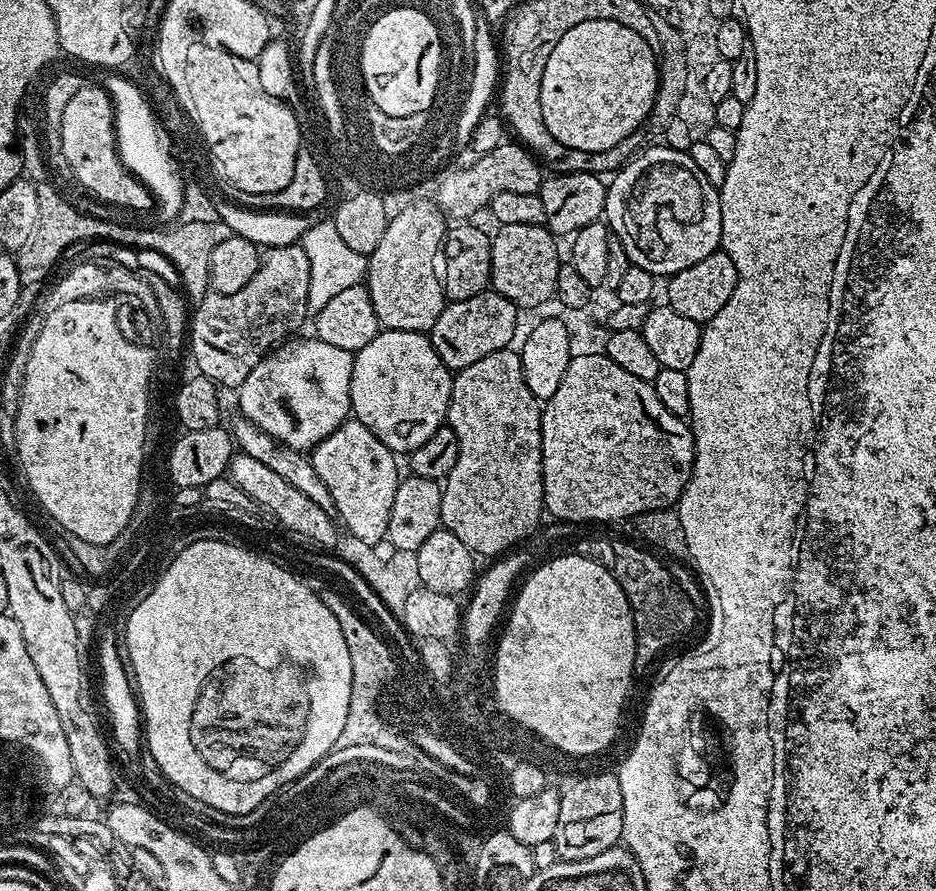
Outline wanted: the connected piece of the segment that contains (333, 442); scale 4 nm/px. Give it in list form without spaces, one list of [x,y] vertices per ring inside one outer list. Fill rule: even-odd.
[[[348,418],[326,439],[318,442],[310,452],[310,459],[318,477],[326,484],[336,507],[339,523],[361,542],[381,543],[388,535],[390,506],[394,506],[394,494],[402,479],[396,469],[397,453],[386,445],[362,422]]]

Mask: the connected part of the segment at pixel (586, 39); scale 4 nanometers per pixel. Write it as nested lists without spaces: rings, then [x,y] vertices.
[[[609,20],[582,22],[574,26],[574,30],[566,30],[566,34],[558,38],[554,50],[550,50],[550,58],[546,58],[546,70],[542,70],[540,87],[546,130],[550,130],[556,141],[568,150],[595,153],[609,150],[627,136],[635,136],[641,131],[654,106],[659,80],[657,53],[638,34],[634,34],[630,26]]]

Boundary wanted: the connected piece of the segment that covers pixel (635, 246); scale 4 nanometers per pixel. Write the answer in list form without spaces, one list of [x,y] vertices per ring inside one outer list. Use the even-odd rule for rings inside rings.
[[[659,146],[660,148],[645,147],[637,152],[632,159],[625,164],[623,168],[611,177],[610,183],[607,185],[608,193],[604,199],[604,215],[611,235],[615,239],[622,242],[622,246],[626,250],[629,261],[639,266],[642,270],[650,270],[652,275],[657,278],[667,278],[678,274],[678,270],[686,270],[686,266],[694,266],[694,262],[702,262],[702,258],[706,258],[711,252],[720,248],[720,235],[722,234],[722,210],[720,209],[720,193],[714,185],[706,178],[706,174],[702,174],[702,170],[698,170],[698,165],[694,163],[694,158],[690,158],[687,152],[679,152],[667,146]]]

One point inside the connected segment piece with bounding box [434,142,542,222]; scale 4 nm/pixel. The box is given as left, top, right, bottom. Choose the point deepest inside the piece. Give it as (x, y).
(511, 168)

